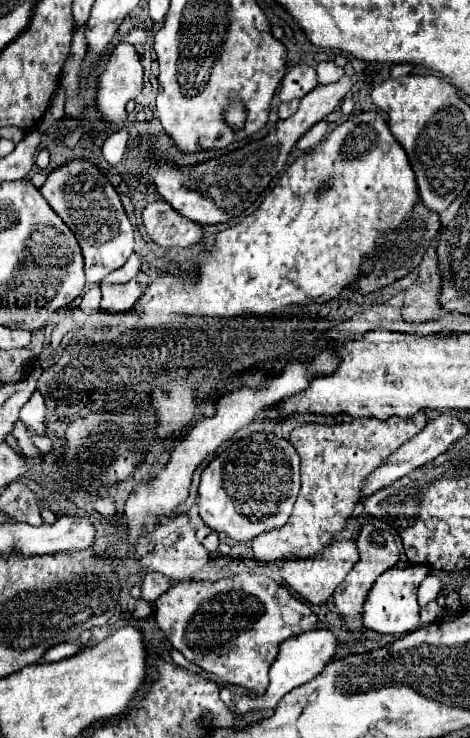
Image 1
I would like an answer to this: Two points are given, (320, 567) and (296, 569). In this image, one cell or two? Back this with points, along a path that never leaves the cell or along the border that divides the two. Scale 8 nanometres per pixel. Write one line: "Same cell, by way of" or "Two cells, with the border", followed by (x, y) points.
Same cell, by way of (298, 575)

